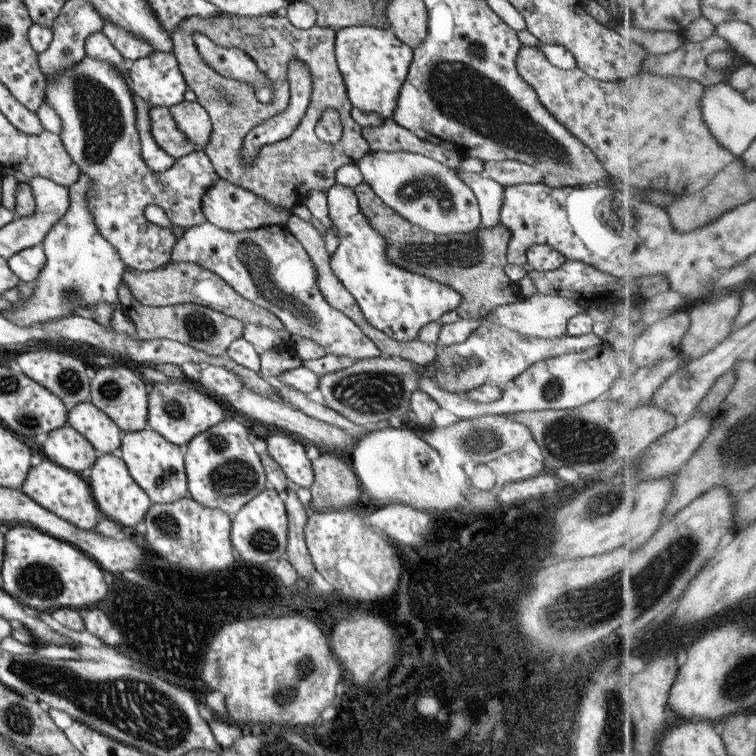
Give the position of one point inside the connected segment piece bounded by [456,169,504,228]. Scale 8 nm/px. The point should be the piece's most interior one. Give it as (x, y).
(489, 194)

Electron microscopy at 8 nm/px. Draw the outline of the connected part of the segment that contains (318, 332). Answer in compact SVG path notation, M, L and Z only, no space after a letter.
M210 222L192 226L185 230L174 246L171 261L174 264L198 264L208 271L220 276L233 290L243 298L269 310L282 322L286 335L301 336L318 342L328 356L350 357L354 360L370 360L383 356L372 340L369 340L354 322L344 316L340 310L332 308L316 286L316 272L310 256L304 246L287 230L286 226L264 226L255 230L222 230Z

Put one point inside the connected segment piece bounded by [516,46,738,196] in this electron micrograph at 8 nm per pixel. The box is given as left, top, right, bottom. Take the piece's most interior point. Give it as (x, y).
(650, 130)

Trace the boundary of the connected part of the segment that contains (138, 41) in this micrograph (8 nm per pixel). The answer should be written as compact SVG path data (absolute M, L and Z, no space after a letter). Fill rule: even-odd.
M103 20L103 22L103 34L112 42L112 46L116 48L126 62L130 63L154 53L152 44L148 44L146 40L142 40L142 38L130 34L128 30L116 26L112 20Z

